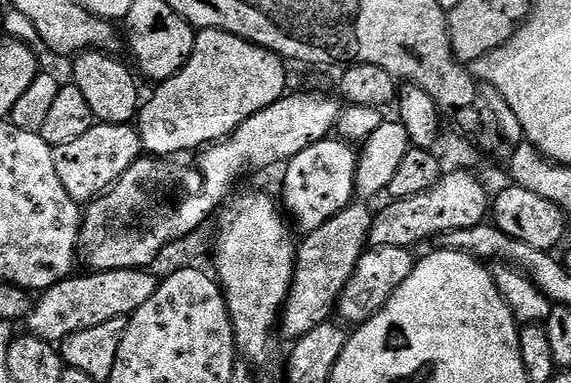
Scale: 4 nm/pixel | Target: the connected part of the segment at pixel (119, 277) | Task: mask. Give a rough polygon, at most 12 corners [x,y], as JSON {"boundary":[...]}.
{"boundary":[[142,268],[72,275],[48,288],[26,331],[61,342],[130,318],[159,288]]}

